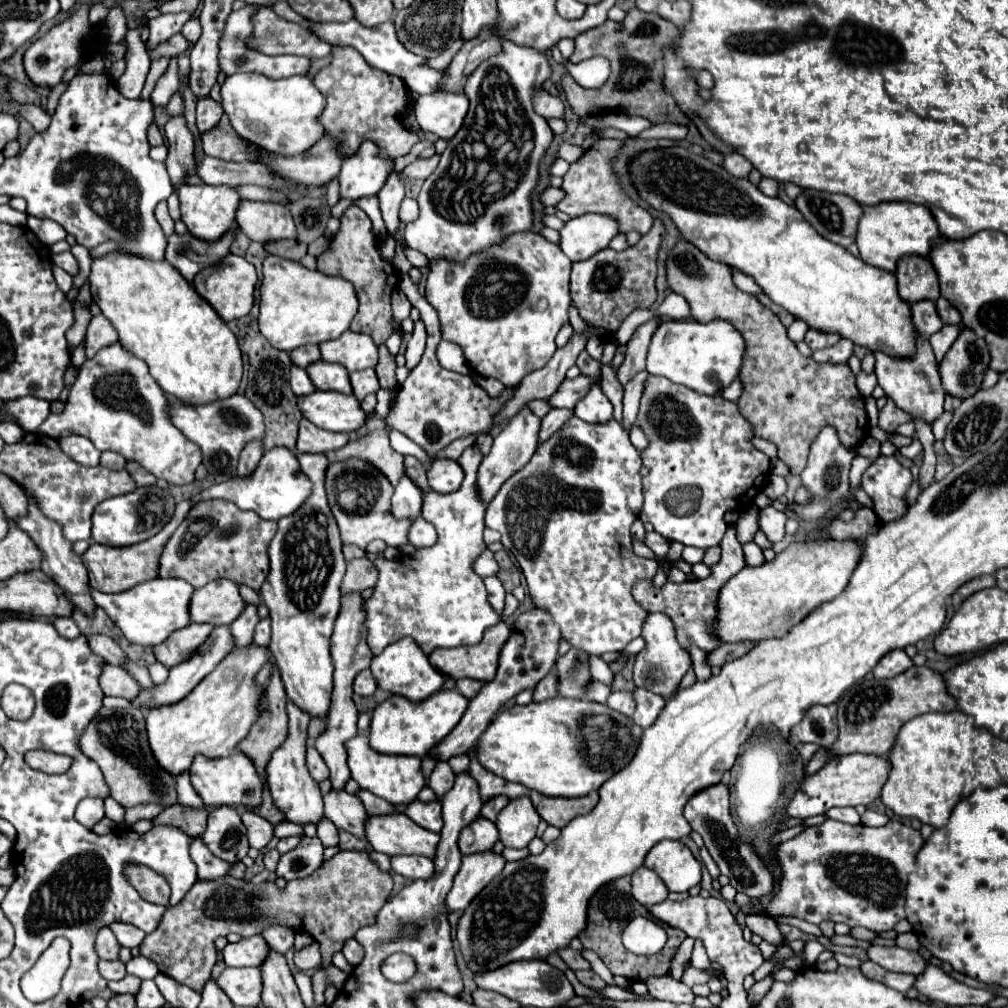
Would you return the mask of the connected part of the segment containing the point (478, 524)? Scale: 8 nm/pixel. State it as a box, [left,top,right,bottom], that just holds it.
[364,446,502,656]

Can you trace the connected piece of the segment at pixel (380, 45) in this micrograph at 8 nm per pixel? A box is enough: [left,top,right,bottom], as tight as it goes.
[310,20,442,94]

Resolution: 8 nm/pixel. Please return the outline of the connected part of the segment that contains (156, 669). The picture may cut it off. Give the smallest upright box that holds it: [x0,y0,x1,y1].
[148,662,168,684]

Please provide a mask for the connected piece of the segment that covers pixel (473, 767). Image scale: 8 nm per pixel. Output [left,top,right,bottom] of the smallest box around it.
[470,756,528,802]

